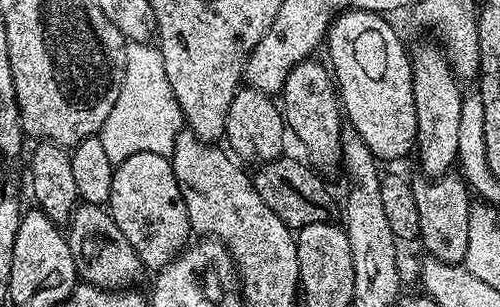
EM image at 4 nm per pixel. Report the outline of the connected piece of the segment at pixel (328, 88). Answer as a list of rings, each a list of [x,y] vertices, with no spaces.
[[[317,58],[300,60],[287,74],[287,82],[279,93],[279,104],[283,109],[285,123],[290,133],[297,132],[308,163],[318,170],[333,168],[341,164],[341,130],[343,109],[339,99],[333,73],[317,61]]]

